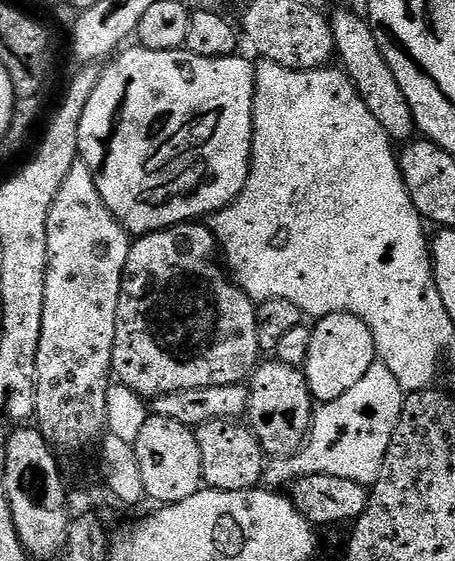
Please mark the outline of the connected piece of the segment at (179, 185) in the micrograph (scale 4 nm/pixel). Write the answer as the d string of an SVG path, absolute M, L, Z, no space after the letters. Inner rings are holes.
M181 48L178 50L146 50L141 49L140 54L125 49L124 59L120 67L112 66L97 81L94 86L94 94L86 108L82 112L80 121L80 158L88 161L92 166L100 166L100 180L95 184L101 198L112 209L129 235L139 236L153 234L155 230L168 230L172 226L182 226L195 223L197 220L207 219L231 206L246 188L248 176L252 173L252 115L256 113L256 76L257 67L252 67L248 58L239 56L223 58L207 58L196 55L194 51Z

